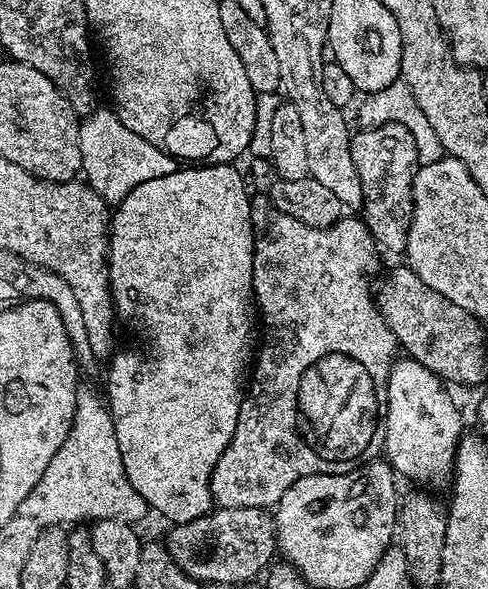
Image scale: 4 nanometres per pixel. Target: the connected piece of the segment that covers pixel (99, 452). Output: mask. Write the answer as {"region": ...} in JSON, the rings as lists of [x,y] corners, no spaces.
{"region":[[[80,386],[75,392],[75,416],[71,418],[75,439],[67,435],[63,442],[69,445],[69,487],[45,487],[38,479],[23,502],[22,510],[34,518],[40,528],[83,525],[97,519],[139,521],[144,518],[139,511],[144,501],[127,480],[108,404],[100,396],[99,399],[87,387]]]}

